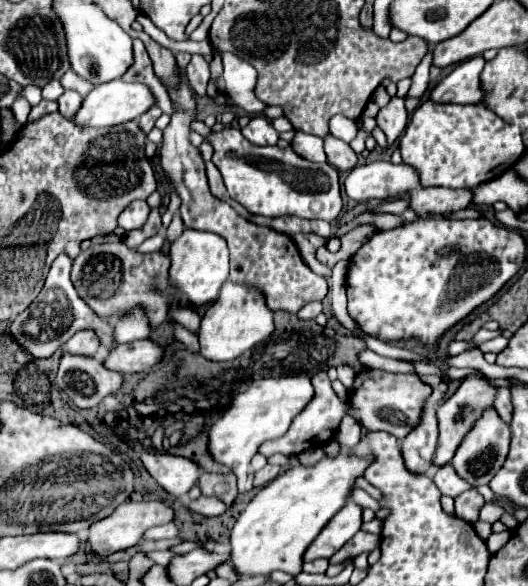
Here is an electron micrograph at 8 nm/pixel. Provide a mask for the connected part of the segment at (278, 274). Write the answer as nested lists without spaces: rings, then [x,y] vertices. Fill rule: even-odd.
[[[180,77],[180,85],[176,91],[170,91],[170,97],[178,105],[178,113],[172,115],[170,125],[164,129],[164,141],[160,151],[162,169],[168,173],[168,179],[174,185],[176,195],[182,199],[180,213],[186,229],[196,231],[210,231],[226,239],[228,251],[230,251],[230,281],[234,283],[248,283],[264,291],[266,305],[272,311],[288,311],[298,313],[302,305],[312,301],[322,301],[328,293],[326,279],[316,275],[300,257],[298,247],[294,241],[268,227],[254,225],[246,219],[242,219],[228,203],[214,197],[208,189],[206,169],[204,161],[198,153],[198,149],[190,143],[190,121],[196,117],[196,103],[194,93],[184,77]]]

